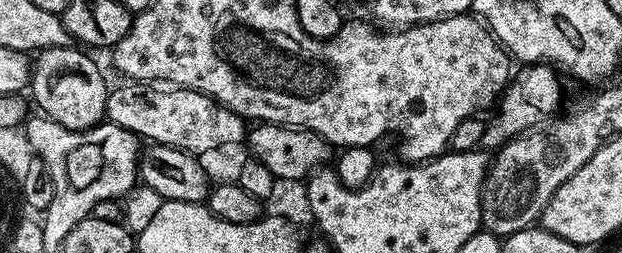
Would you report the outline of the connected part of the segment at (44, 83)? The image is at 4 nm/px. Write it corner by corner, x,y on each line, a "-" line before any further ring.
77,46
43,48
36,53
31,68
31,93
34,102
41,107
38,109
59,122
59,126
67,126
67,130
76,132
93,128
105,120
105,107
111,91
110,85
105,85
100,66
88,55
92,56

